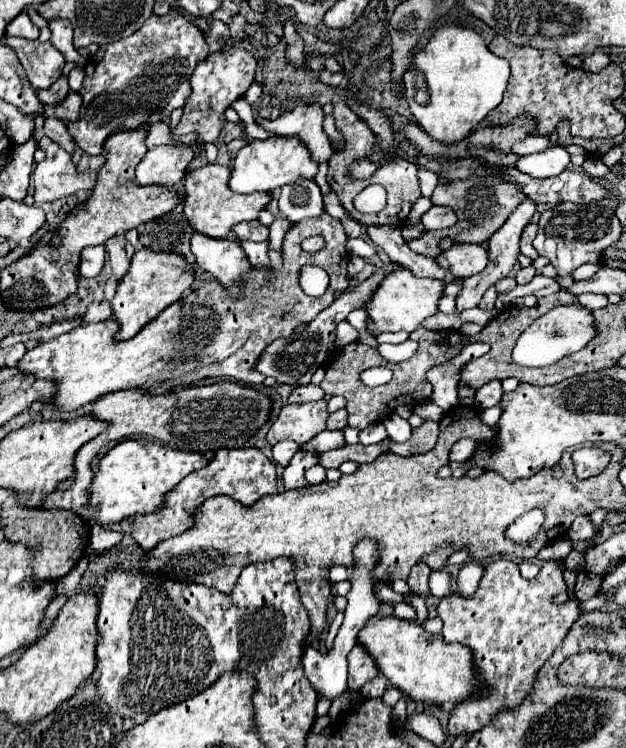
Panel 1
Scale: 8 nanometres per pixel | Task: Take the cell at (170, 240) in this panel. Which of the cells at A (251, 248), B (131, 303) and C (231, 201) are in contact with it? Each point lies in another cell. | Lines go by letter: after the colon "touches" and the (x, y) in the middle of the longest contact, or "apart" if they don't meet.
A: apart
B: touches (164, 251)
C: touches (186, 217)

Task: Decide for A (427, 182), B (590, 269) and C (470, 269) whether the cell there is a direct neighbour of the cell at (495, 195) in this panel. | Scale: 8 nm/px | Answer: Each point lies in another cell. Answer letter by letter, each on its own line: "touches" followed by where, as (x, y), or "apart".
A: touches (433, 190)
B: apart
C: touches (471, 243)

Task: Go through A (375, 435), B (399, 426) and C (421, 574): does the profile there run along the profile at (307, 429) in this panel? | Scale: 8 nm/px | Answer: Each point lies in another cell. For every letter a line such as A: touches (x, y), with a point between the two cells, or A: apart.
A: apart
B: apart
C: apart

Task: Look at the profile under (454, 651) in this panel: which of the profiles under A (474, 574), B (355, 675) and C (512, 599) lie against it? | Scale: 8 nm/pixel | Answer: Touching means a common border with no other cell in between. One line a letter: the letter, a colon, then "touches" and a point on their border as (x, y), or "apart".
A: apart
B: touches (369, 655)
C: touches (466, 648)

